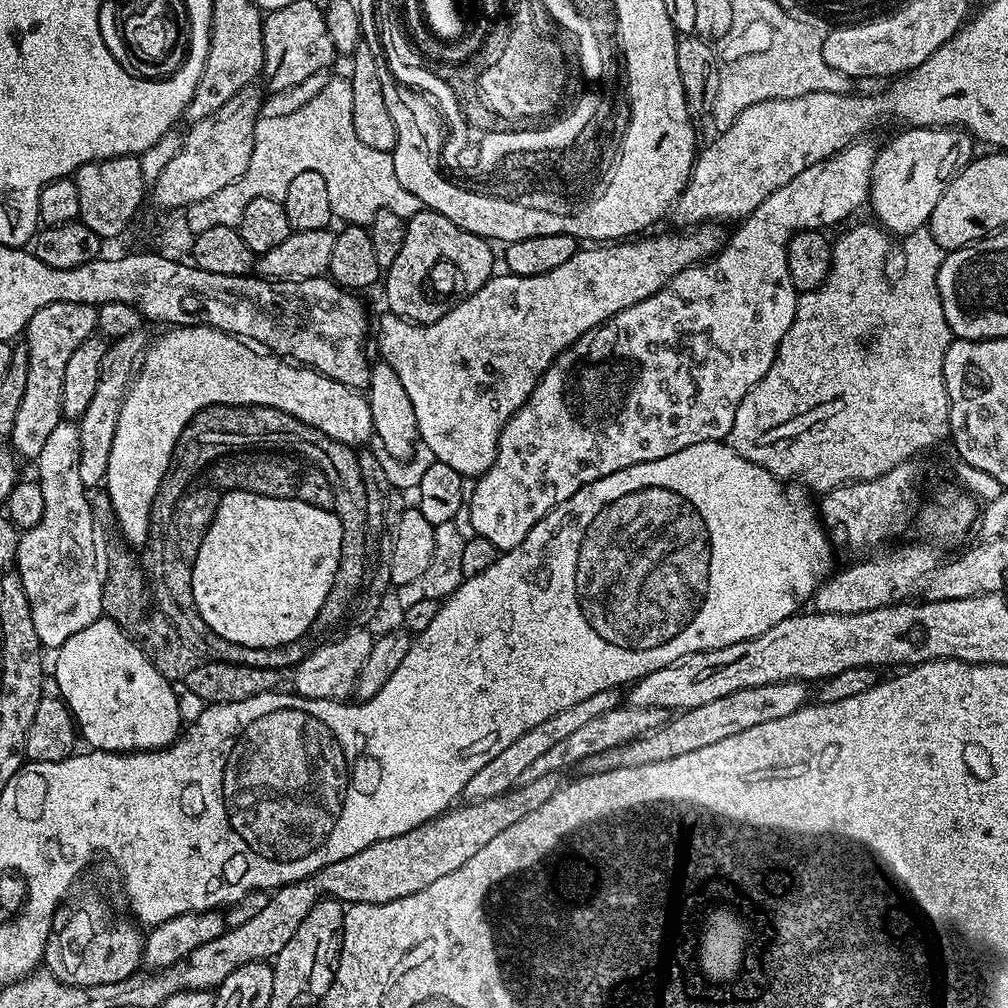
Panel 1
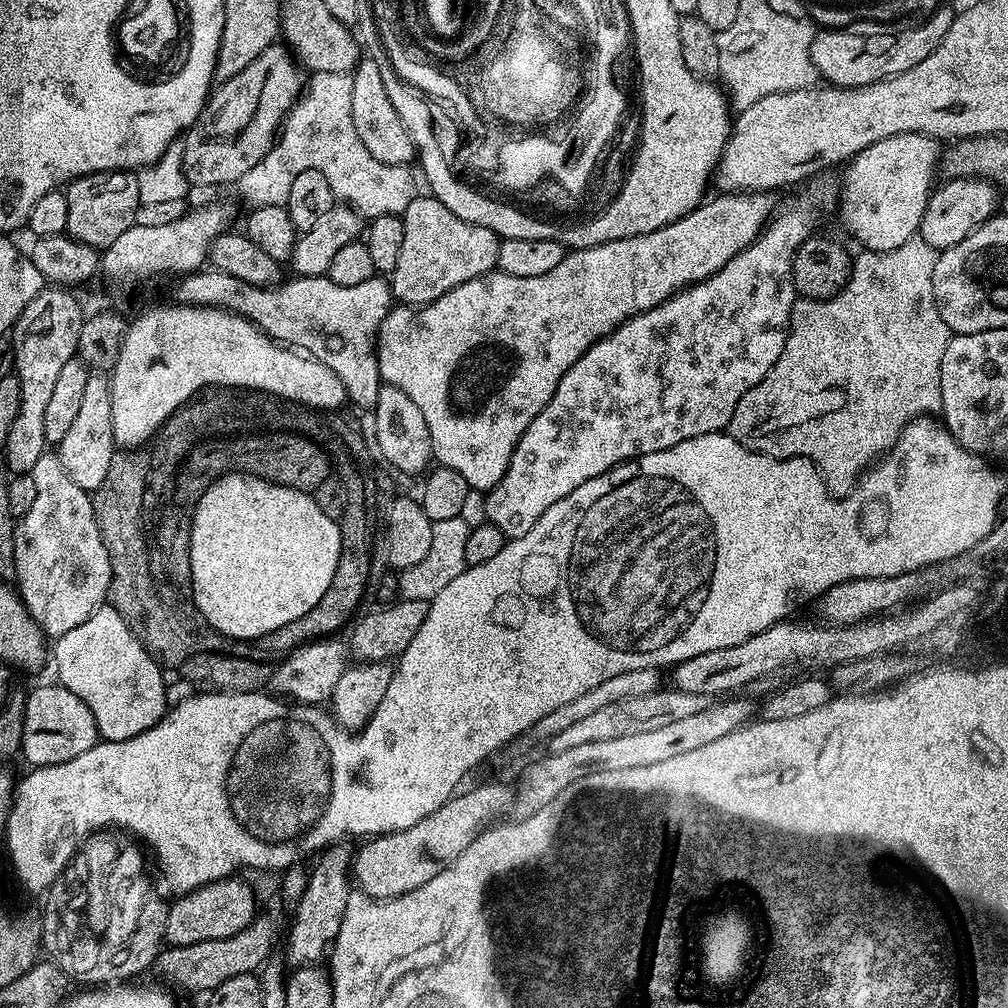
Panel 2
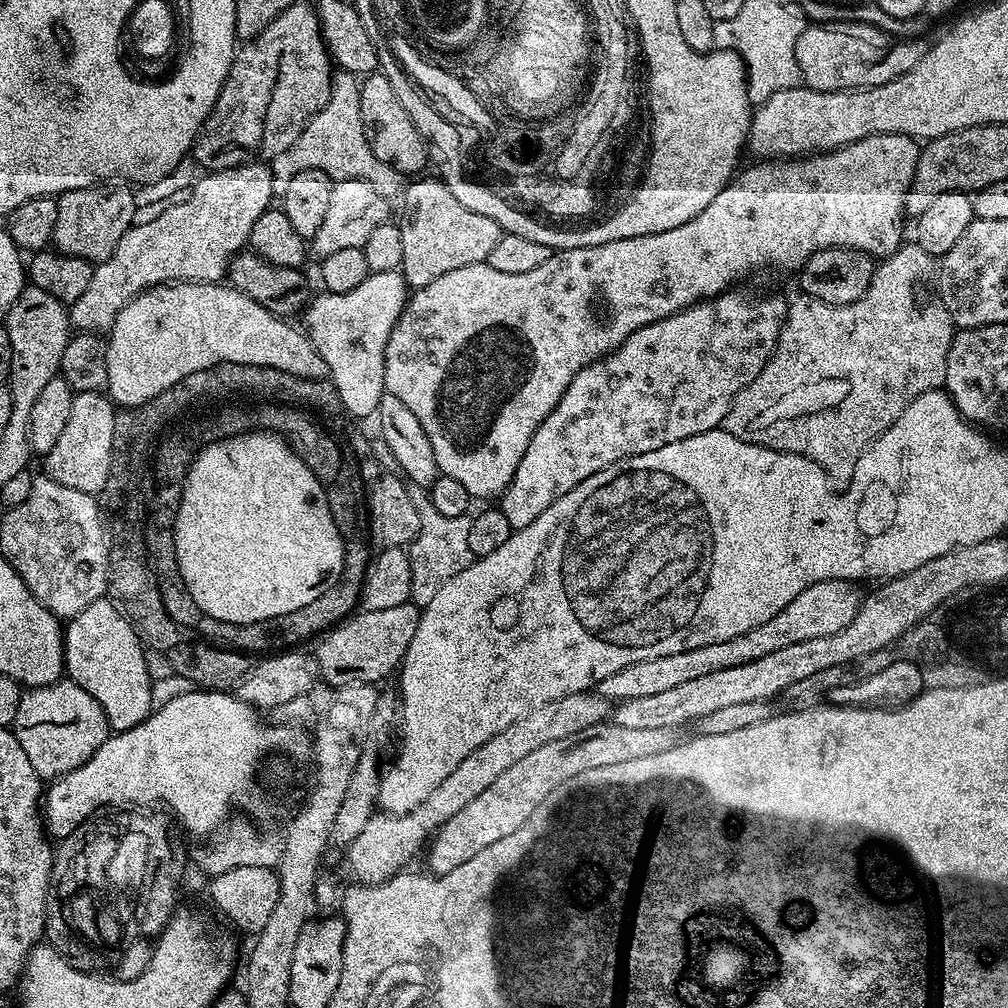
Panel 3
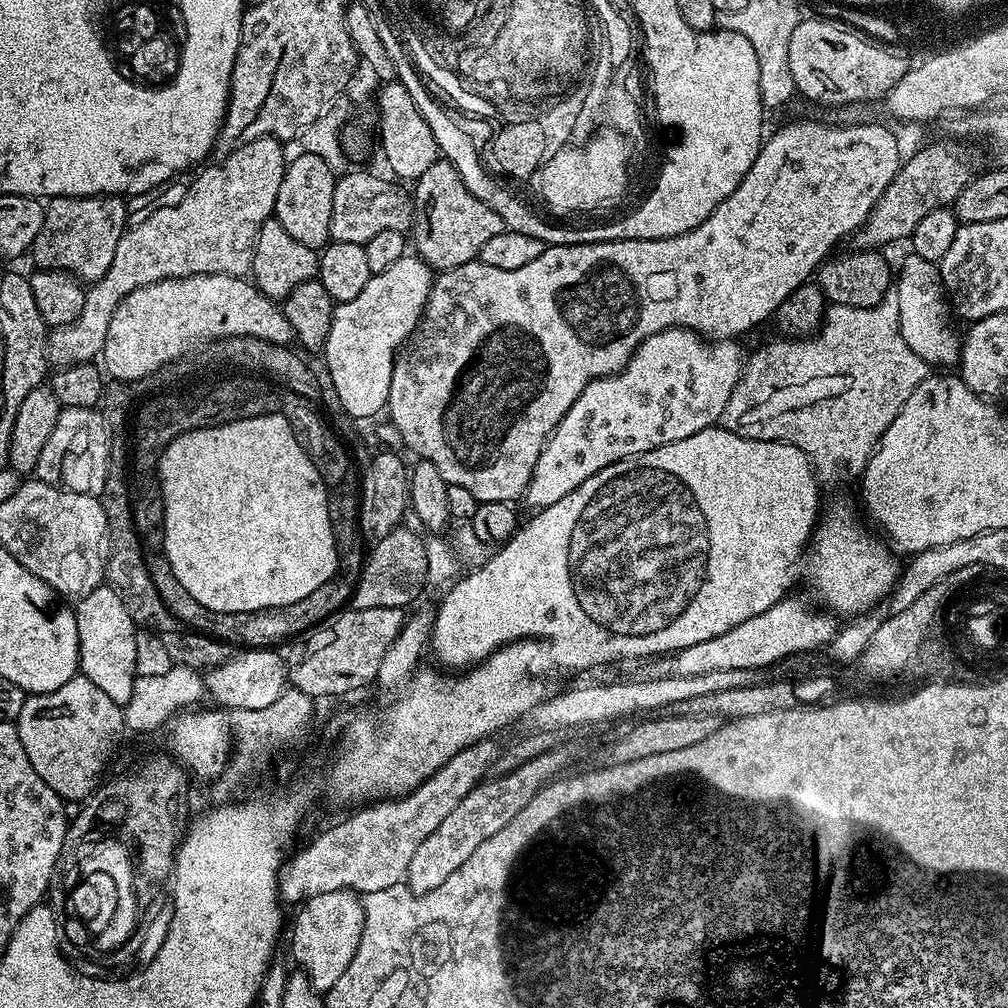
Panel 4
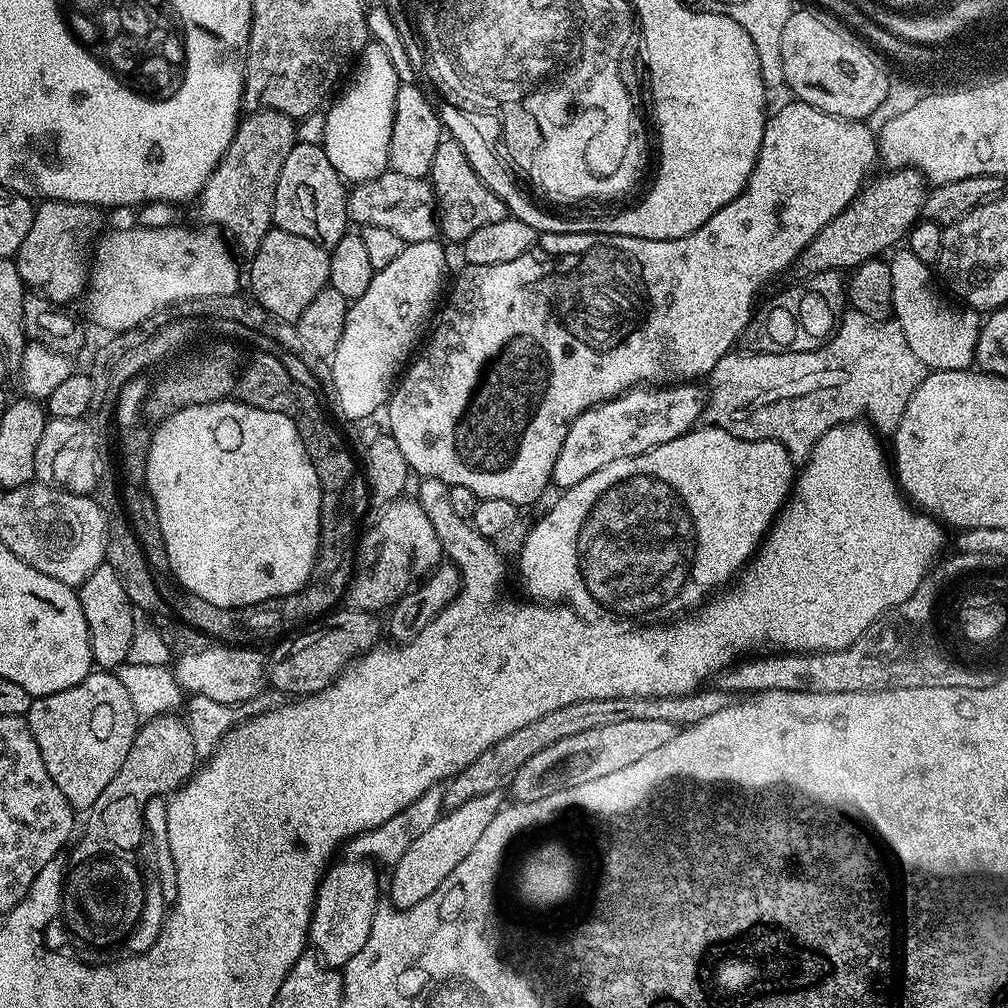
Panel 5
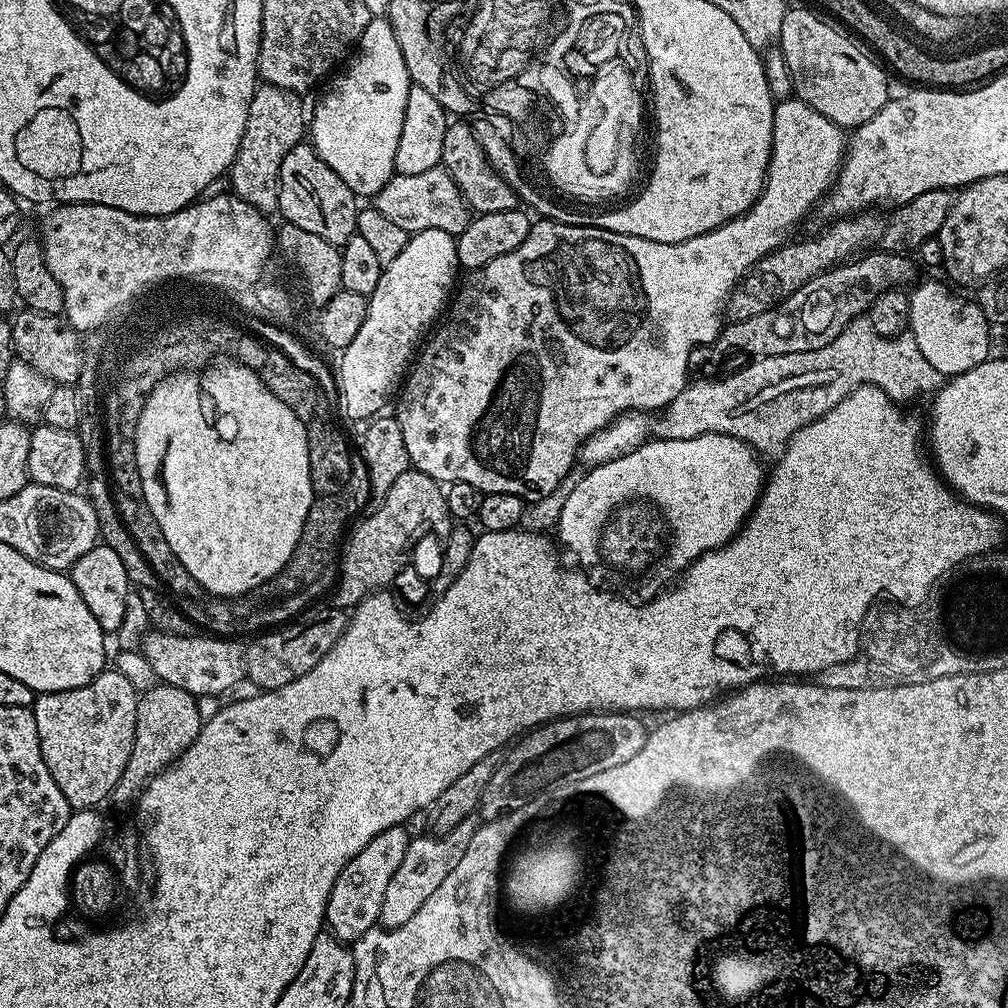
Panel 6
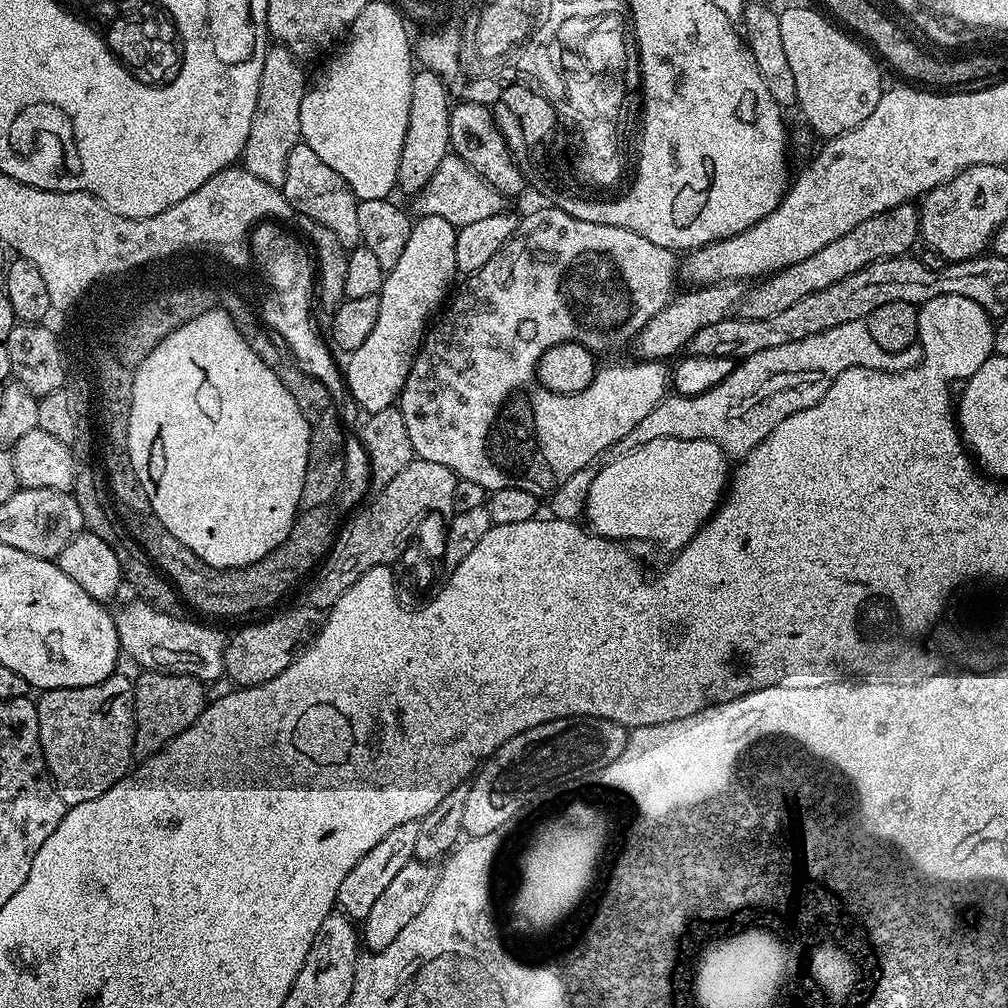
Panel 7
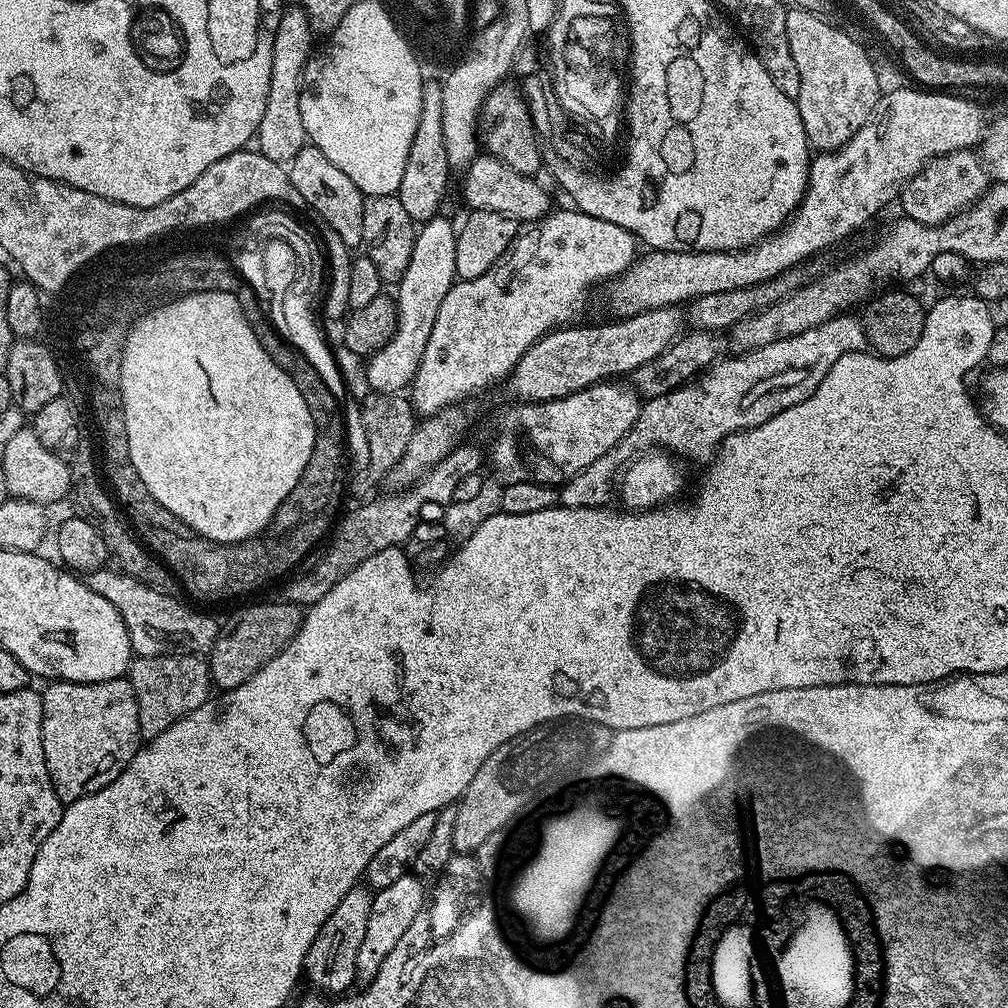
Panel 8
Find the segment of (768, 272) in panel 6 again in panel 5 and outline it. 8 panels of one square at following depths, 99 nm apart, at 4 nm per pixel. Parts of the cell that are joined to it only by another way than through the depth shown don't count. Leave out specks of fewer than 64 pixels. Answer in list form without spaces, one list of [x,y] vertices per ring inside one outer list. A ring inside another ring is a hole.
[[[897,168],[883,174],[885,176],[877,175],[871,183],[861,188],[854,202],[850,202],[850,206],[846,206],[842,214],[826,222],[826,226],[812,239],[810,246],[796,259],[794,272],[797,272],[797,277],[851,270],[862,262],[877,259],[884,251],[887,253],[895,249],[907,237],[912,231],[912,225],[921,219],[926,181],[923,174],[915,168]]]

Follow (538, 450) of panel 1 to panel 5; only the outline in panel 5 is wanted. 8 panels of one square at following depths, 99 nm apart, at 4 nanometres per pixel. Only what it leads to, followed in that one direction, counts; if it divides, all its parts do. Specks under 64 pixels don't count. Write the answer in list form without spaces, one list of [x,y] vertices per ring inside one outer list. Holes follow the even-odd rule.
[[[672,382],[667,386],[637,386],[629,392],[615,396],[613,400],[603,400],[588,408],[568,428],[566,442],[562,442],[562,450],[558,454],[558,462],[554,462],[552,484],[563,490],[578,486],[582,478],[590,478],[594,470],[602,470],[602,466],[610,466],[610,462],[618,462],[618,458],[634,458],[638,454],[646,454],[666,442],[674,442],[674,438],[684,436],[701,423],[706,407],[706,392],[696,382]]]

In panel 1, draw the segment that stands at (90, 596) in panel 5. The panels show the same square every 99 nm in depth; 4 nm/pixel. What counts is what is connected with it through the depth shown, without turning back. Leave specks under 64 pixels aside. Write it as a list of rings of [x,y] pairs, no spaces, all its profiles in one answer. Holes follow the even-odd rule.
[[[101,615],[100,619],[90,622],[90,626],[86,626],[86,630],[78,630],[78,634],[73,634],[70,638],[66,638],[66,642],[61,648],[55,649],[56,656],[56,688],[59,699],[63,700],[68,711],[72,713],[72,719],[76,721],[79,735],[82,737],[89,749],[98,752],[151,752],[154,748],[167,748],[176,740],[177,736],[182,732],[182,719],[178,710],[178,692],[173,681],[167,680],[161,672],[159,672],[150,662],[150,658],[146,658],[146,654],[142,654],[142,650],[129,638],[125,632],[112,621],[111,618]]]

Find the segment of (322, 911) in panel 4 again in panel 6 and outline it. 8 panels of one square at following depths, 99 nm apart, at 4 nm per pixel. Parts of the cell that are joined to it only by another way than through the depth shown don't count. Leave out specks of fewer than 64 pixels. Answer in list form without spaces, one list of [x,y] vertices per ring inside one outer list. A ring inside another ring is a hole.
[[[397,826],[382,830],[338,874],[334,882],[334,890],[330,890],[330,898],[326,902],[324,911],[324,923],[327,931],[333,936],[345,942],[354,942],[362,938],[362,934],[377,927],[380,919],[380,907],[382,906],[382,894],[386,894],[386,885],[390,878],[394,878],[394,870],[402,863],[402,858],[408,849],[410,832],[407,827]]]

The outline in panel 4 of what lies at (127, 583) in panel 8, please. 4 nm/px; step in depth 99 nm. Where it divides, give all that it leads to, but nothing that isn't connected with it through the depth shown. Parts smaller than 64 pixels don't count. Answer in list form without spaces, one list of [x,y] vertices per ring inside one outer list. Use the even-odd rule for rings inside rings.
[[[261,646],[251,650],[240,650],[237,654],[229,655],[226,662],[222,662],[217,668],[207,669],[203,673],[204,690],[210,697],[213,705],[224,710],[257,710],[265,709],[272,705],[289,687],[288,670],[283,655],[271,652],[271,647]]]

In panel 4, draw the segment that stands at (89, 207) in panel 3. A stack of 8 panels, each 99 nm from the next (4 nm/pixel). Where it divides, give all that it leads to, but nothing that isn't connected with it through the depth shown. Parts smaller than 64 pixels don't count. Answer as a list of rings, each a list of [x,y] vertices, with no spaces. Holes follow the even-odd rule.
[[[58,196],[47,205],[42,230],[38,230],[38,238],[34,238],[30,249],[30,257],[37,269],[60,268],[69,272],[81,282],[95,282],[110,270],[110,262],[114,262],[114,250],[118,250],[118,242],[129,227],[128,208],[119,196]]]

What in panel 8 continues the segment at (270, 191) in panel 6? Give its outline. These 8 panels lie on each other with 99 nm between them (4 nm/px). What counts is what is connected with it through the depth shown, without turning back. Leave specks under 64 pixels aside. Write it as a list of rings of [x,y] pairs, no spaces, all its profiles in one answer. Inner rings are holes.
[[[298,4],[290,7],[287,5],[281,11],[279,25],[274,34],[270,90],[266,94],[266,110],[262,114],[262,122],[254,137],[255,143],[260,143],[257,144],[259,152],[271,160],[291,162],[306,147],[308,135],[302,126],[300,90],[305,81],[304,68],[314,52],[312,39],[314,33],[308,14]]]

